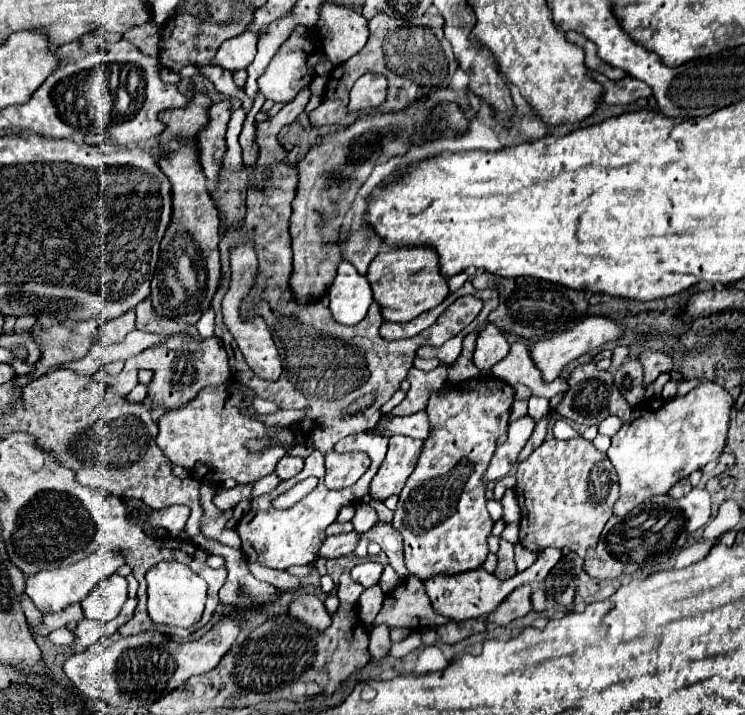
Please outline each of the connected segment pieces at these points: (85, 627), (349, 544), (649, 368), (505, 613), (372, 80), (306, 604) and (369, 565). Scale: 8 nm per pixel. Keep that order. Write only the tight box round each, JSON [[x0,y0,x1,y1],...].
[[70,600,138,654],[320,532,360,558],[640,350,672,388],[486,584,532,626],[350,74,386,110],[290,594,332,632],[352,560,384,588]]

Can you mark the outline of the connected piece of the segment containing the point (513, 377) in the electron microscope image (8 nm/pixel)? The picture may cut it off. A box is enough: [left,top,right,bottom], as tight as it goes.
[492,342,568,400]

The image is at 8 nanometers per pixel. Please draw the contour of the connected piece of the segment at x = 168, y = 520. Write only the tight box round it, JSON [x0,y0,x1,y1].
[146,506,190,540]

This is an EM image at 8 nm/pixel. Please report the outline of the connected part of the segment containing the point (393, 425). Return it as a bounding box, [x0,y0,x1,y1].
[374,410,430,440]

